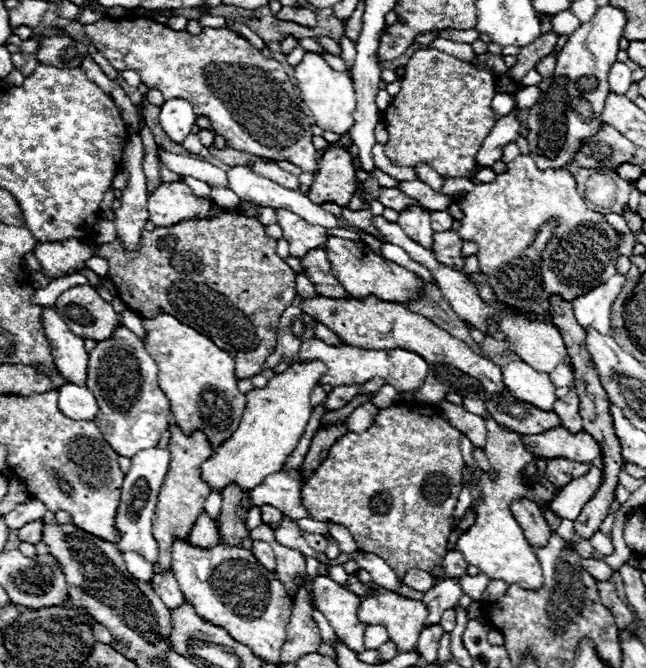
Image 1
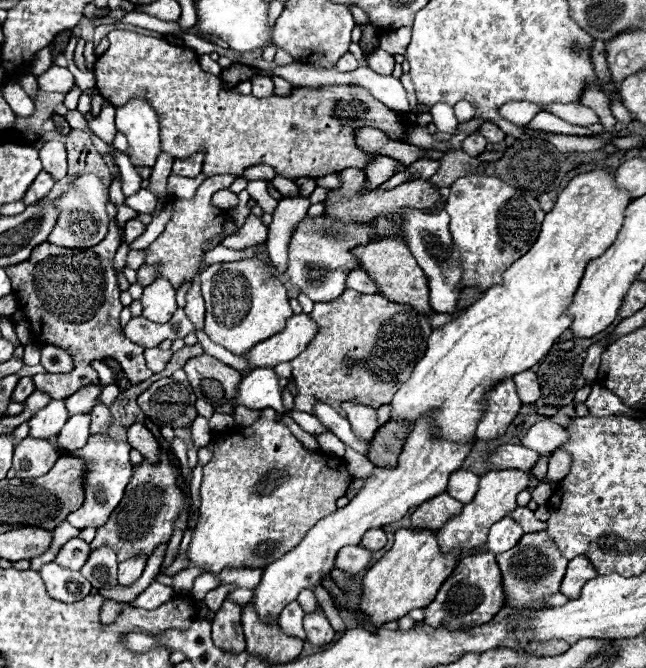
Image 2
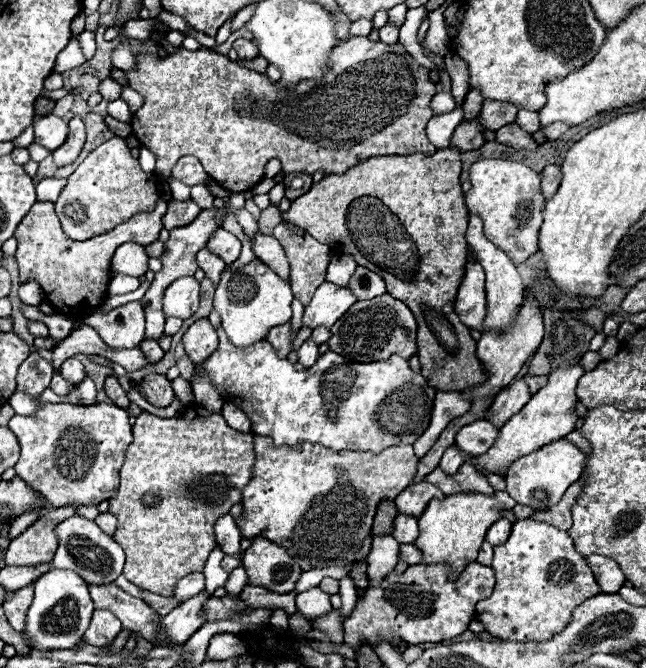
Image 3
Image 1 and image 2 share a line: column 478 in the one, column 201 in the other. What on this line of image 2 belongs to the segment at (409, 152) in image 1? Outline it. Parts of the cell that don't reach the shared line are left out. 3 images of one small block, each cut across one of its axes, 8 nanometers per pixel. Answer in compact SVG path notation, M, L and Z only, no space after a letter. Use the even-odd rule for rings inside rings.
M112 30L108 34L110 48L98 56L94 64L96 88L100 96L112 104L128 104L132 96L144 96L160 118L160 140L162 152L172 154L174 158L186 158L198 150L206 152L204 158L204 174L234 174L242 176L242 172L256 164L272 166L280 176L286 178L322 178L328 174L336 174L342 168L360 168L364 166L372 154L356 148L354 132L362 126L372 126L384 130L392 140L398 140L408 132L406 122L400 114L386 108L382 102L372 98L360 86L320 86L320 88L294 88L290 96L270 96L270 98L254 98L242 96L232 90L226 90L218 76L204 72L198 64L198 56L194 50L184 46L174 46L166 40L142 36L130 30Z

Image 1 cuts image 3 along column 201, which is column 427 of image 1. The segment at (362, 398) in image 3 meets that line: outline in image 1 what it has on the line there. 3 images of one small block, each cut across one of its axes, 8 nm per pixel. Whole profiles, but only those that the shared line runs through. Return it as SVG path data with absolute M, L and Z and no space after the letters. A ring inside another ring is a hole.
M318 338L306 340L298 352L298 360L320 360L326 364L326 374L320 378L320 384L332 384L332 386L346 386L346 384L364 384L374 376L386 378L386 384L394 386L398 392L406 390L418 390L424 384L424 378L428 374L428 364L422 356L416 352L408 352L402 348L396 350L364 350L356 346L328 346Z

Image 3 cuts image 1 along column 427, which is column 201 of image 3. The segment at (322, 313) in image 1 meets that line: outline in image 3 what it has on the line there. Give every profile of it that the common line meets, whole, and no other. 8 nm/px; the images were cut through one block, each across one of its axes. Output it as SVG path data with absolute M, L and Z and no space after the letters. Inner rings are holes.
M208 318L196 320L184 334L182 344L186 354L194 364L200 364L200 360L206 360L214 350L216 350L216 330L210 324ZM194 374L194 378L192 378L190 384L192 384L192 390L194 390L196 402L198 402L200 406L204 406L204 408L210 410L210 412L220 412L224 400L222 400L220 392L216 392L216 388L212 388L212 386L208 384L208 378L206 378L206 376L196 376L196 374Z

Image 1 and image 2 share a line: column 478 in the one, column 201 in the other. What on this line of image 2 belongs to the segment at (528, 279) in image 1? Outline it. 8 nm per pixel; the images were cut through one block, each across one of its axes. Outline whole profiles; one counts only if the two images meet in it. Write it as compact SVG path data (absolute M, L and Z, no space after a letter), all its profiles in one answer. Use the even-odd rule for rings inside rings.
M218 174L218 176L206 178L190 200L184 200L184 198L170 200L172 218L166 224L164 232L146 248L146 262L148 262L148 266L158 266L156 278L166 276L166 280L174 286L174 290L178 290L184 282L192 282L194 276L198 274L202 258L208 252L208 250L202 250L202 246L206 242L210 242L212 238L224 234L226 222L220 222L222 220L220 216L224 216L226 212L212 206L212 194L218 190L230 188L230 184L234 180L236 180L236 176L232 176L232 174Z

